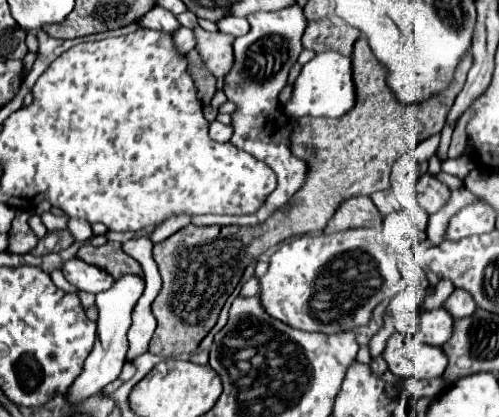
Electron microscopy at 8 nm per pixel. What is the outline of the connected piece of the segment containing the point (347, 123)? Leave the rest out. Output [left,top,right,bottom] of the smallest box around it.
[150,39,472,357]

